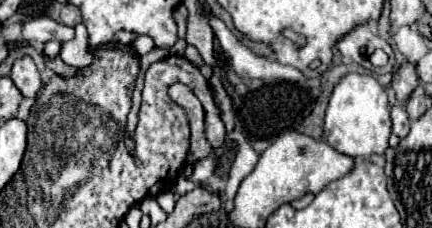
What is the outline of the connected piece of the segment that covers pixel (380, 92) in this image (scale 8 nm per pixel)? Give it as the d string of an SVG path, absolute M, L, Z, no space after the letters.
M349 73L339 85L333 89L329 99L329 107L325 113L325 141L343 155L349 157L371 157L385 155L389 147L391 135L391 119L389 119L389 103L385 89L377 83L375 77Z

